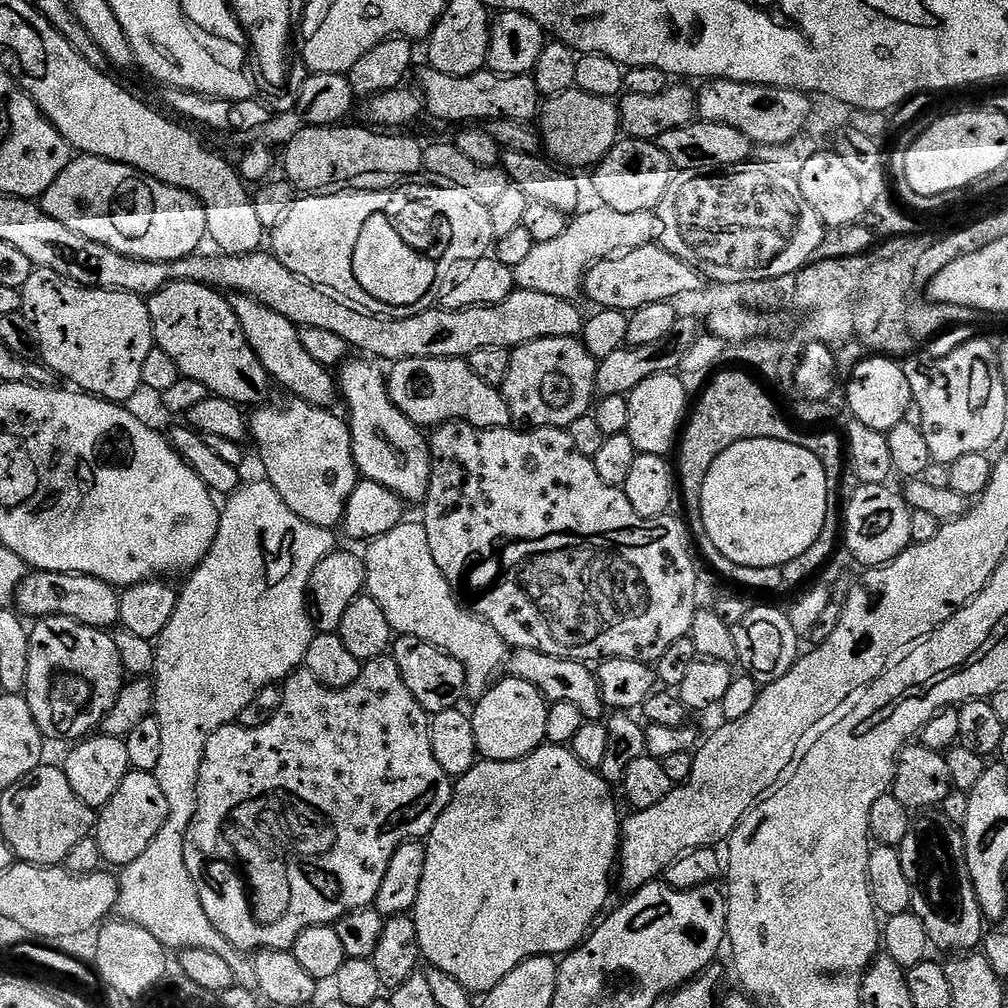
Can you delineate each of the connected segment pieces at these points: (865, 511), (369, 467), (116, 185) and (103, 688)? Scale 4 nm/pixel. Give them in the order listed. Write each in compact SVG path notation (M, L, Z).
M861 484L855 490L856 493L852 496L852 501L849 502L848 508L846 504L846 511L843 513L842 516L842 540L848 543L848 548L852 551L851 559L855 561L857 560L858 563L864 564L860 566L879 566L882 564L888 564L891 560L896 559L897 556L900 556L904 553L905 548L909 547L912 544L912 535L910 534L910 518L912 517L912 512L910 511L907 504L904 502L904 497L901 495L899 491L891 492L891 487L885 486L883 484Z
M364 358L349 359L338 372L338 392L348 407L346 419L352 432L352 453L357 473L378 486L386 486L405 502L423 501L432 473L432 450L427 435L394 406L388 396L385 373Z
M77 155L58 174L58 178L44 191L42 207L50 218L62 222L62 226L74 230L74 234L82 234L82 238L90 238L94 242L102 242L110 246L110 250L118 250L118 254L149 260L150 262L166 262L181 260L201 251L200 243L208 232L208 212L203 203L190 192L175 188L169 184L158 182L154 178L125 164L116 164L112 160L104 160L101 156Z
M46 616L37 619L33 624L36 625L31 625L28 633L28 673L26 674L26 686L23 691L23 695L28 697L30 714L34 714L34 722L40 727L40 731L45 737L51 738L51 736L53 736L56 740L72 740L68 742L79 742L99 729L100 724L106 718L106 714L114 706L118 694L124 689L126 673L122 666L122 658L118 654L118 646L116 645L115 639L113 639L105 629L82 626L82 622L74 622L74 618Z

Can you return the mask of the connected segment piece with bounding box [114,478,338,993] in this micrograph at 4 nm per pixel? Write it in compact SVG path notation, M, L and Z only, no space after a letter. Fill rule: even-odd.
M259 479L254 481L253 484L245 483L223 501L220 525L218 526L218 534L214 538L214 546L210 546L204 561L197 568L192 569L190 575L185 579L189 580L185 582L184 589L182 587L179 589L176 605L174 606L174 614L170 614L170 622L166 626L166 630L162 630L159 640L155 641L156 667L154 669L154 687L156 689L156 707L154 715L158 726L162 726L162 759L158 762L154 775L158 778L158 786L162 786L162 794L166 794L168 817L162 826L162 830L158 830L154 842L150 842L150 846L146 846L146 850L142 850L142 854L138 854L138 858L134 858L134 862L123 865L121 872L124 873L119 873L118 876L120 893L116 899L114 909L115 915L119 919L127 920L130 924L142 926L142 930L150 930L150 934L154 934L154 938L158 938L158 942L162 942L165 949L173 950L172 948L176 948L175 950L183 950L193 948L194 950L210 950L210 954L218 954L218 958L224 959L230 965L230 970L234 970L234 986L250 990L252 993L257 993L258 988L256 965L253 957L249 953L241 952L240 949L233 948L232 945L226 943L222 938L222 934L218 934L218 930L210 922L210 918L206 918L206 910L202 910L202 902L198 898L198 890L194 886L194 878L190 878L190 870L186 870L186 858L184 857L186 830L190 830L190 822L196 809L196 786L198 784L202 754L206 750L206 742L210 742L210 738L218 730L222 730L228 724L237 723L242 710L246 710L246 706L252 704L252 701L256 699L260 691L264 688L279 685L303 665L306 658L306 650L310 646L314 635L314 625L309 609L306 607L308 583L314 574L314 566L318 566L318 562L322 562L322 558L326 558L332 552L337 551L338 548L335 538L332 537L335 536L333 529L319 528L302 518L298 518L298 514L294 514L294 510L290 510L290 506L286 506L286 502L282 502L282 494L278 494L278 490L274 490L274 486L268 483L267 479Z

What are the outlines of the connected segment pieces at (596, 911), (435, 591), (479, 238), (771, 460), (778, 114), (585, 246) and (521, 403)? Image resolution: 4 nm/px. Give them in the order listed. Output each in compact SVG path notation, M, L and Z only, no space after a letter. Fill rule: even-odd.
M549 743L535 748L530 754L517 760L481 759L465 776L459 777L455 781L446 810L426 838L426 868L422 870L422 886L418 890L414 909L421 957L425 961L429 960L427 963L431 967L450 974L450 978L462 985L465 992L483 994L498 986L498 982L502 982L502 978L506 978L510 970L514 970L530 958L560 958L573 948L580 947L601 919L602 913L609 907L608 895L612 892L612 884L614 888L614 869L617 867L620 854L622 815L620 816L619 810L616 809L616 800L612 797L612 792L613 789L601 778L597 769L582 766L582 762L578 762L571 747Z
M402 522L398 526L394 526L394 530L377 536L367 545L368 553L363 553L362 556L367 595L371 596L374 602L378 602L378 606L382 606L382 614L386 614L386 622L390 622L396 636L422 638L422 642L430 642L434 647L450 654L450 658L462 662L468 683L467 695L479 698L488 691L493 683L494 677L497 675L495 672L499 668L501 671L502 665L510 655L510 649L502 638L498 638L498 634L489 624L469 612L456 599L450 582L446 582L442 570L438 570L438 562L434 562L434 554L430 554L430 542L426 539L423 523L408 523Z
M409 183L403 191L391 187L378 192L351 191L301 195L290 206L286 218L282 218L279 226L271 229L270 251L278 258L278 262L282 262L282 266L286 266L286 270L298 274L304 280L309 280L311 284L317 284L319 288L335 292L343 300L348 300L358 308L366 304L366 298L364 298L366 294L360 288L356 288L356 280L352 278L356 274L356 250L358 250L360 236L362 236L362 222L372 212L386 212L388 218L400 214L402 196L404 198L404 220L402 222L406 222L406 228L410 230L414 248L421 250L448 248L449 257L456 258L466 253L469 260L481 260L483 256L489 255L493 251L494 241L497 237L494 234L494 226L490 222L490 208L482 206L482 202L478 202L478 198L466 194L466 190L461 188L437 186L435 183L432 183L433 185L411 184Z
M754 438L738 442L730 446L730 450L718 454L702 482L700 517L710 542L714 542L727 560L747 568L779 570L786 562L794 562L794 558L806 554L806 550L818 542L818 534L822 534L822 526L826 526L829 503L826 470L822 470L822 462L818 462L810 450L790 442Z
M713 79L696 97L696 111L706 124L725 124L758 144L785 144L805 131L813 101L793 88L775 88L769 84L743 84L737 80Z
M603 206L585 207L569 219L565 233L550 242L536 244L519 266L512 269L516 288L521 292L554 294L554 298L572 300L581 295L584 276L598 262L623 256L653 243L658 236L658 221L652 212L622 214Z
M574 336L542 338L511 349L510 370L502 391L510 406L512 424L524 430L563 428L593 411L598 361L586 350L583 339Z

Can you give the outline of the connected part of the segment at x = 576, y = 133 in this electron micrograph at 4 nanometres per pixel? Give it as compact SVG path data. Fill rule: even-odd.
M575 87L569 92L563 92L557 96L545 99L538 113L538 127L542 148L545 153L549 152L551 159L557 165L569 164L572 168L588 168L599 164L600 159L613 148L617 140L621 139L620 109L613 101L603 100L594 94L586 94Z

